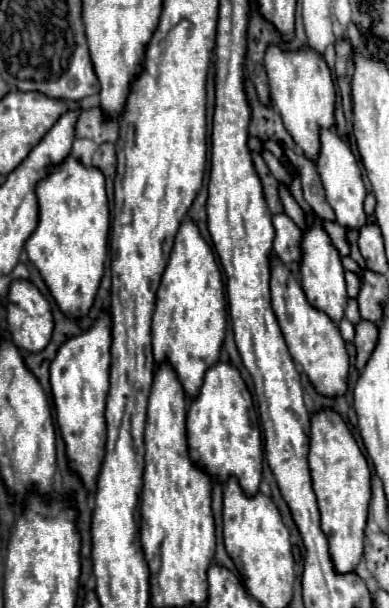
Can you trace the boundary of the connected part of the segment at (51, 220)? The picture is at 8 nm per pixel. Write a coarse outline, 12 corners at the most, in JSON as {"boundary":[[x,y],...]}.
{"boundary":[[68,155],[36,183],[24,249],[60,311],[92,307],[108,253],[104,175]]}

